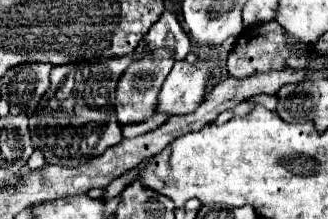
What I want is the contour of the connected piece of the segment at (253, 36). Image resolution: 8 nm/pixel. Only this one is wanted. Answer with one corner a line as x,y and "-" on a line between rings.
271,20
271,22
265,22
265,24
257,24
257,26
251,26
247,30
243,30
243,34
237,38
233,50
229,52
229,58
227,58
227,72
233,76
233,78
247,78
247,76
253,76
253,74
261,74
261,72
271,72
271,70
283,70
287,68
285,66
285,60
293,54
307,54
307,50
293,50
291,44
287,44
287,36
283,34
281,26

